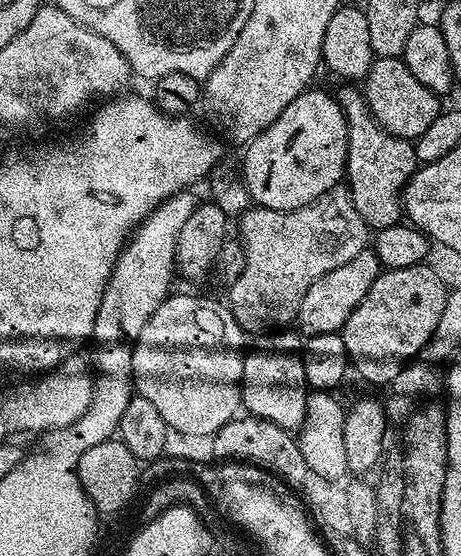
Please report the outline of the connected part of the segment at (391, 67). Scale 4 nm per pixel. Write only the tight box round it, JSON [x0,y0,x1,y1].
[362,58,442,141]

